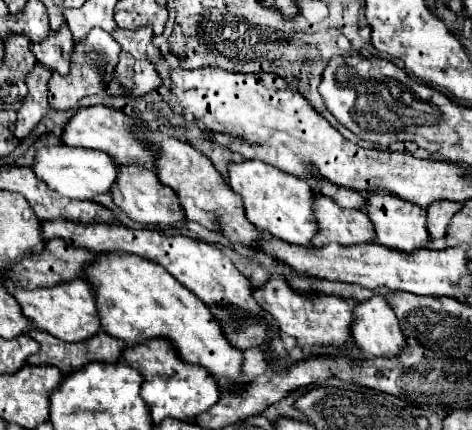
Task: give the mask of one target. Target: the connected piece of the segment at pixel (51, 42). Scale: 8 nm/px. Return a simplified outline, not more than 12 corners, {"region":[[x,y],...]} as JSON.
{"region":[[64,24],[32,52],[46,68],[68,74],[72,32]]}

